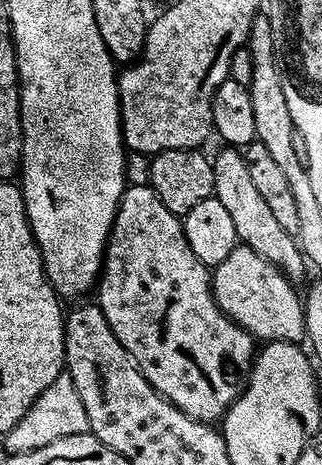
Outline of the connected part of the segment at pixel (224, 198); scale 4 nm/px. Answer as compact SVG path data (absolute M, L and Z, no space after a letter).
M223 150L227 151L221 152L213 159L215 165L215 193L213 197L217 201L221 201L221 205L225 205L225 210L229 212L236 240L242 246L261 253L261 257L265 257L273 266L278 267L288 279L299 281L303 275L303 267L305 268L305 256L296 236L285 233L285 229L281 229L281 225L277 225L273 213L261 198L260 191L254 187L252 179L249 178L249 169L243 160L242 150Z

